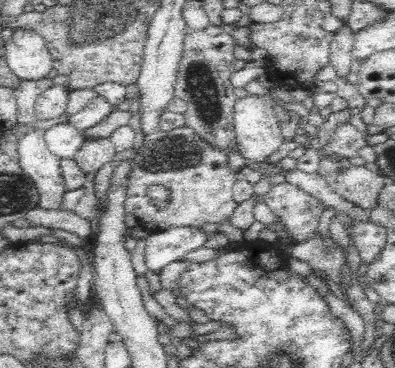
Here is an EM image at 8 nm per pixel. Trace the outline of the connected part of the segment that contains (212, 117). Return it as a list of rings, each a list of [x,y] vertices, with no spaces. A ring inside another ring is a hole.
[[[209,24],[206,28],[200,30],[188,30],[186,36],[184,36],[185,50],[183,58],[180,59],[179,74],[174,89],[175,97],[187,103],[187,109],[184,114],[185,125],[196,132],[207,144],[226,153],[226,155],[230,150],[238,150],[233,119],[237,97],[234,93],[235,86],[230,82],[232,70],[228,68],[230,62],[235,59],[233,53],[235,40],[230,31],[231,28],[224,24]]]

